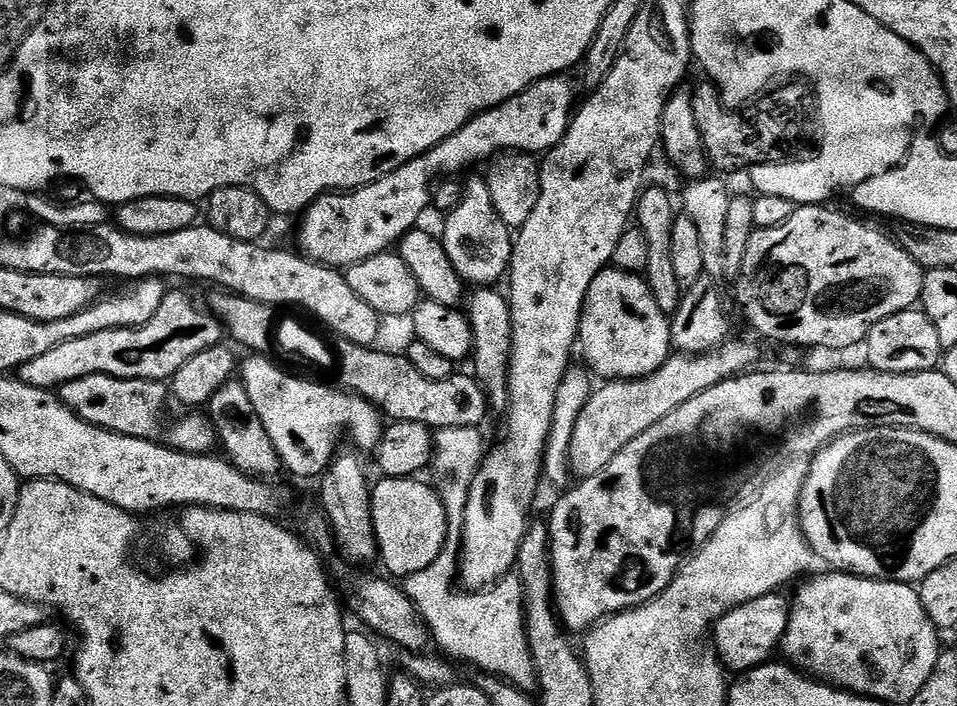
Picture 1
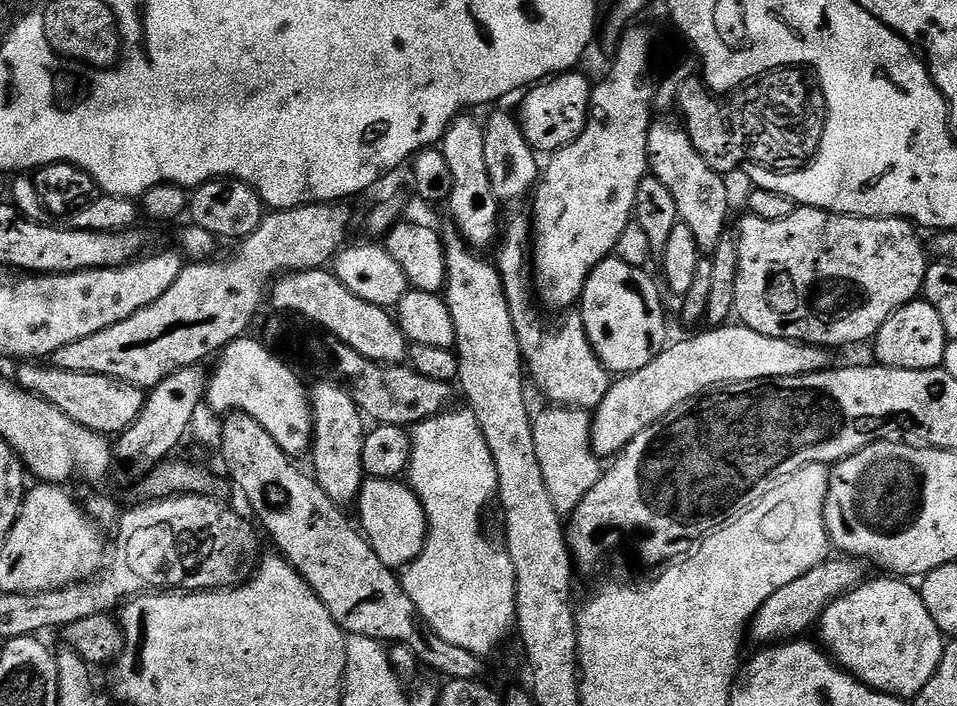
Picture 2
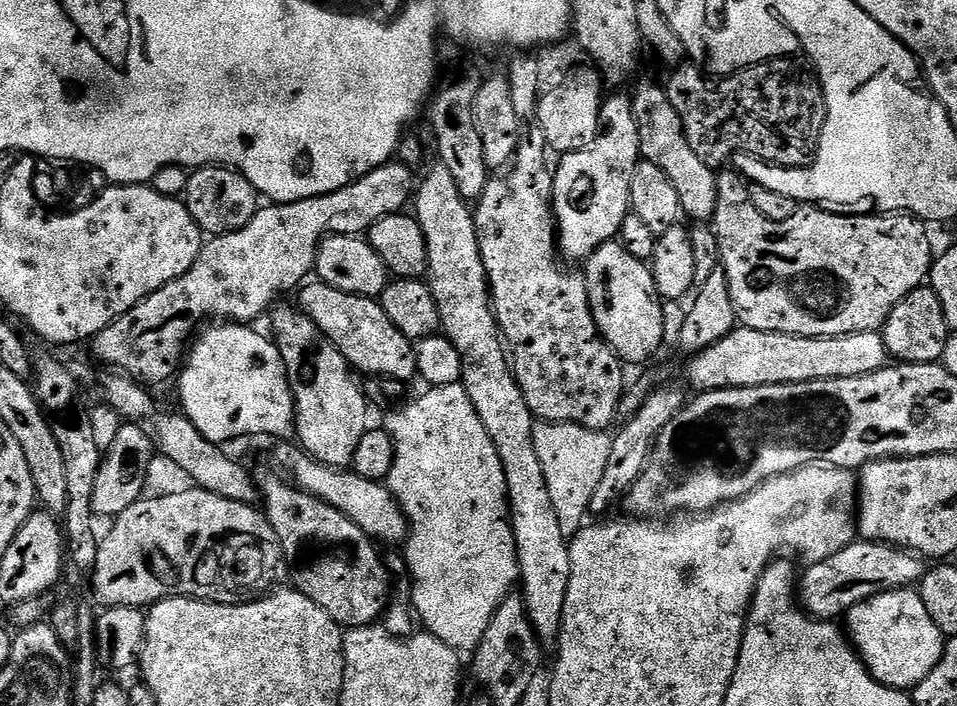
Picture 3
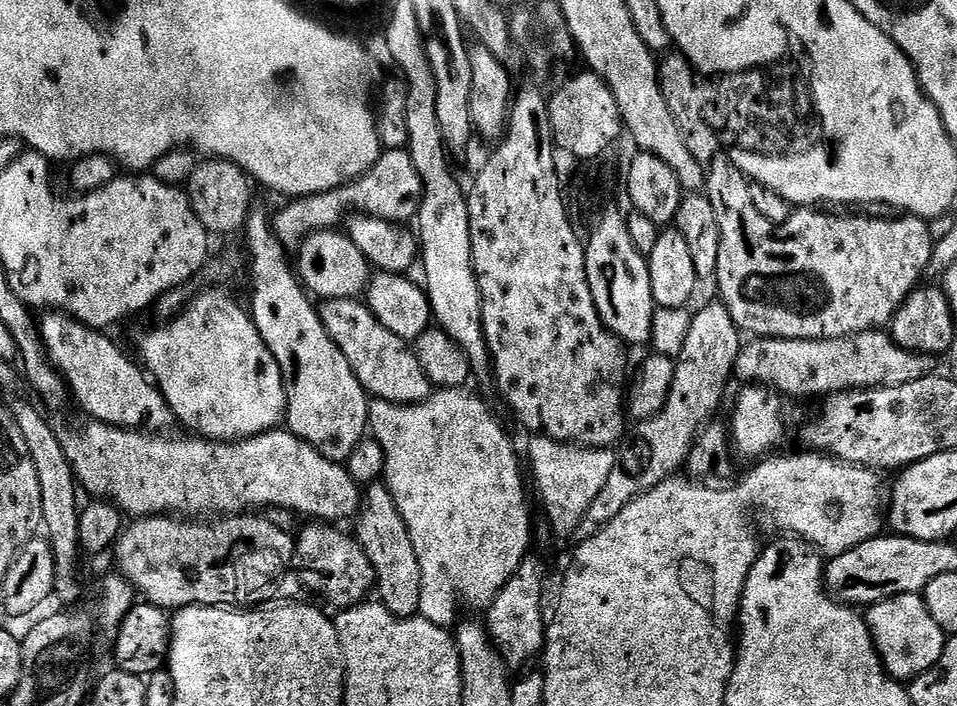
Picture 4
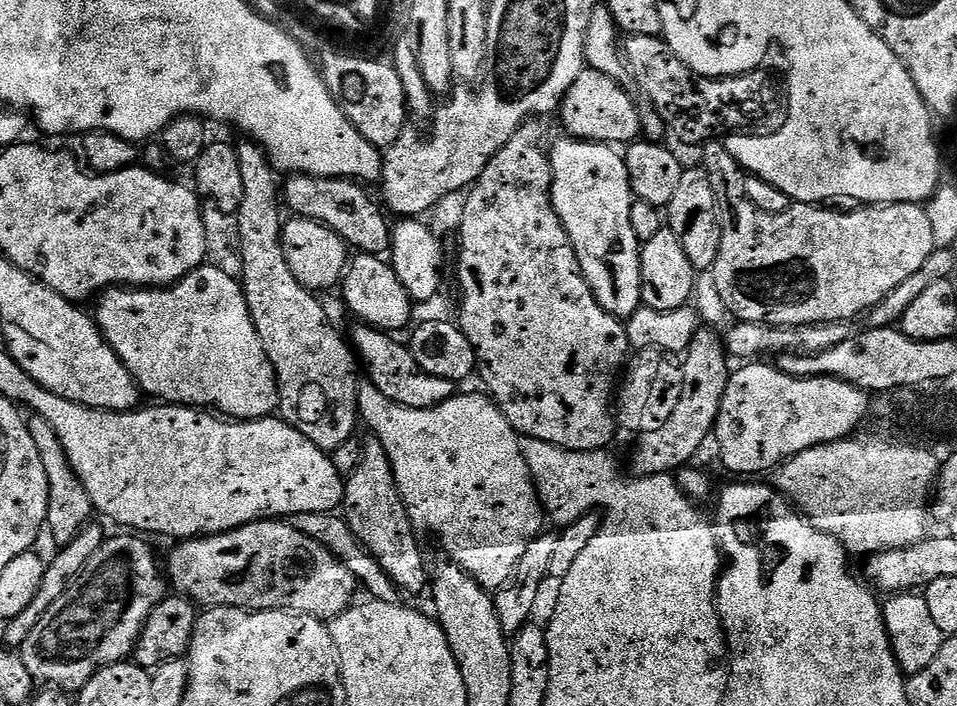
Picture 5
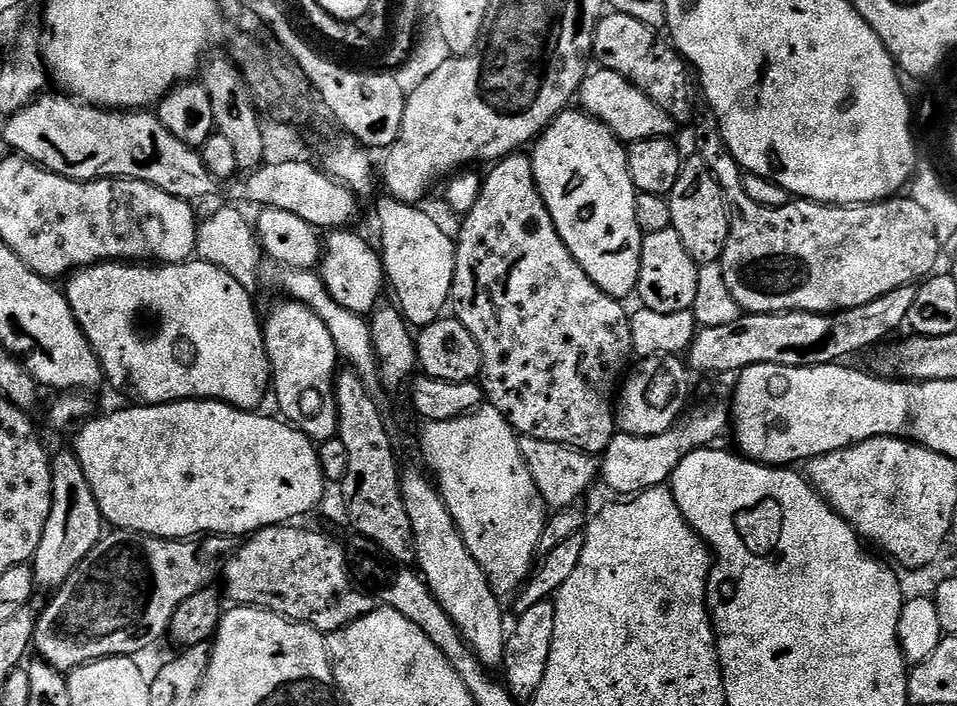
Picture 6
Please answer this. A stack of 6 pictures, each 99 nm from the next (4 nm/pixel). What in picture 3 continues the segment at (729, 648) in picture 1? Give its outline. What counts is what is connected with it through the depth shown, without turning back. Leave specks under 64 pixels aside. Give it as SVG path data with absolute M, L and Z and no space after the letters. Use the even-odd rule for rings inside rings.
M857 538L846 550L822 558L822 562L808 564L798 580L798 603L809 616L825 622L843 617L858 602L874 598L883 592L919 585L926 564L919 555L878 540Z

